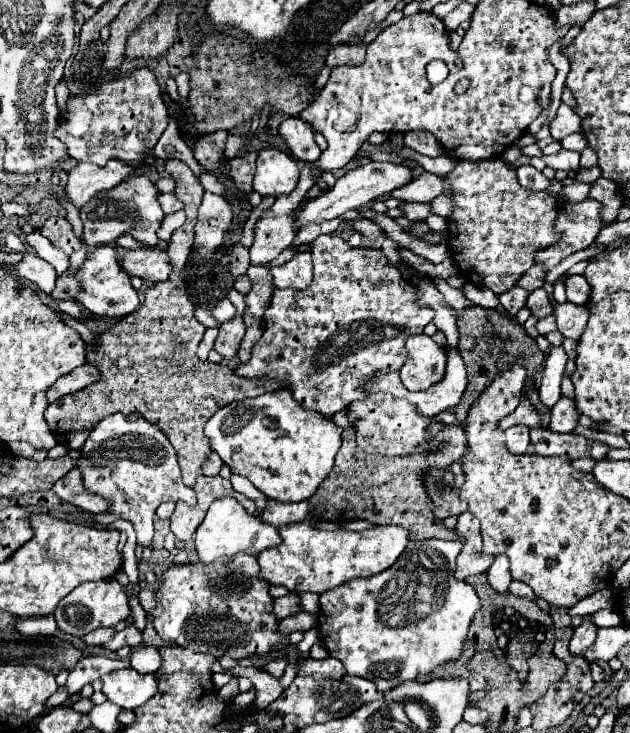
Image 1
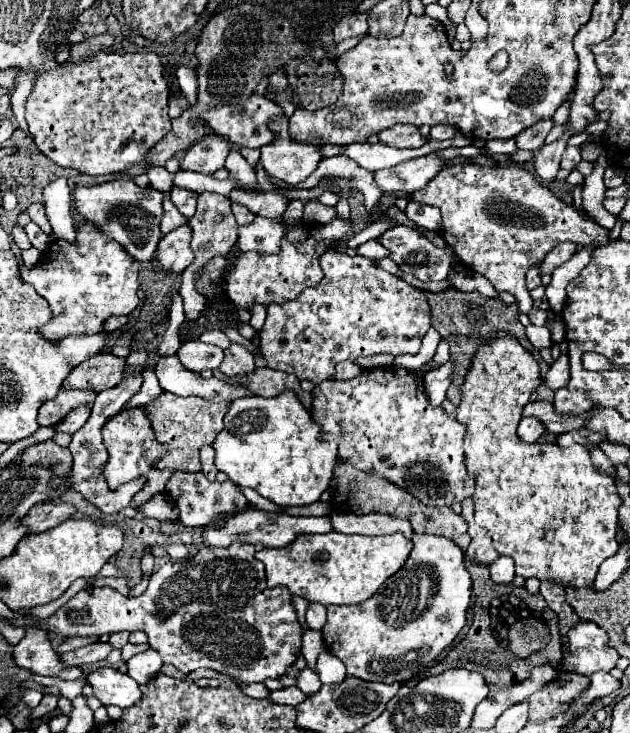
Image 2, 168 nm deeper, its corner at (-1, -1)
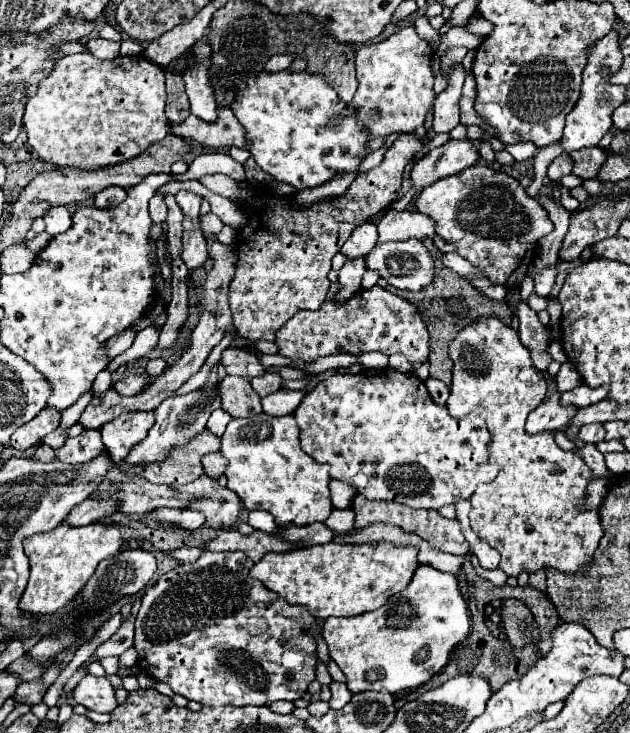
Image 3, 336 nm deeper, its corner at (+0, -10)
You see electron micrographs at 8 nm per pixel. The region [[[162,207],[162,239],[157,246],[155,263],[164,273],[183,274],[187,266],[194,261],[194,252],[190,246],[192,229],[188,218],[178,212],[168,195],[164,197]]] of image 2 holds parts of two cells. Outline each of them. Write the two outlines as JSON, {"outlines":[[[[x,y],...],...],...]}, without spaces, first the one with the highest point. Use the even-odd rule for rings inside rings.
{"outlines":[[[[168,195],[164,197],[162,207],[163,218],[160,222],[160,233],[162,235],[167,235],[167,233],[173,232],[173,229],[180,228],[180,225],[188,222],[188,218],[178,212],[177,207],[170,201]]],[[[189,222],[173,229],[173,232],[162,235],[159,241],[155,263],[164,273],[183,274],[187,266],[194,261],[194,252],[191,249],[192,229]]]]}

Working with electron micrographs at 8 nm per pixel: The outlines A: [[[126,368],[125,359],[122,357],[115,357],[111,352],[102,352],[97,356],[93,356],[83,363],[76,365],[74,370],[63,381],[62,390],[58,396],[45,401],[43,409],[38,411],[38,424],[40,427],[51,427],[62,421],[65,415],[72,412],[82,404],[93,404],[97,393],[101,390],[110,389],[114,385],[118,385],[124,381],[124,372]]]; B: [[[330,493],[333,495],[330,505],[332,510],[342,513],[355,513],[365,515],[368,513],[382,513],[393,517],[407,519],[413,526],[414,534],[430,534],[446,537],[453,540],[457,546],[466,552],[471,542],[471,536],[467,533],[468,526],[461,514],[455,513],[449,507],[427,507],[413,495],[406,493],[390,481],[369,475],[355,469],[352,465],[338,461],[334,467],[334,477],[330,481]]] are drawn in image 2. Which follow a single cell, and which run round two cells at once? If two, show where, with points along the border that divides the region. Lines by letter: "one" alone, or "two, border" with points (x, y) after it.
A: two, border (62, 390), (90, 389), (95, 394)
B: one

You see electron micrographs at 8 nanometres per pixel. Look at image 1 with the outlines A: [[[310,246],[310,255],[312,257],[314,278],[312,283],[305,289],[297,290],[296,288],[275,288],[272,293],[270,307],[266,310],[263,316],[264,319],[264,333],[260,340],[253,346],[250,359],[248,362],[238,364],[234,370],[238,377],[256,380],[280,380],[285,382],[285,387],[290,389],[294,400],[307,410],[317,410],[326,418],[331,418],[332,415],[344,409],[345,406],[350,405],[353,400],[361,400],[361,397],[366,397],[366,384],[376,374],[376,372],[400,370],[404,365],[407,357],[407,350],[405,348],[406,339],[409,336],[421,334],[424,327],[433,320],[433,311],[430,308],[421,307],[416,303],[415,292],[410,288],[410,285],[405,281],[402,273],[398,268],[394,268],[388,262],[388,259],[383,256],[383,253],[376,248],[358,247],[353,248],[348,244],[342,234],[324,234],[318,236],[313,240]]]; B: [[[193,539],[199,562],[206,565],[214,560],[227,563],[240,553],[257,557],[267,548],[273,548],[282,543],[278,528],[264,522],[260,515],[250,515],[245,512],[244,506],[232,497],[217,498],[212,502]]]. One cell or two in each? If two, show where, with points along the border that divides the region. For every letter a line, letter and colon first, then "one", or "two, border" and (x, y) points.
A: one
B: one

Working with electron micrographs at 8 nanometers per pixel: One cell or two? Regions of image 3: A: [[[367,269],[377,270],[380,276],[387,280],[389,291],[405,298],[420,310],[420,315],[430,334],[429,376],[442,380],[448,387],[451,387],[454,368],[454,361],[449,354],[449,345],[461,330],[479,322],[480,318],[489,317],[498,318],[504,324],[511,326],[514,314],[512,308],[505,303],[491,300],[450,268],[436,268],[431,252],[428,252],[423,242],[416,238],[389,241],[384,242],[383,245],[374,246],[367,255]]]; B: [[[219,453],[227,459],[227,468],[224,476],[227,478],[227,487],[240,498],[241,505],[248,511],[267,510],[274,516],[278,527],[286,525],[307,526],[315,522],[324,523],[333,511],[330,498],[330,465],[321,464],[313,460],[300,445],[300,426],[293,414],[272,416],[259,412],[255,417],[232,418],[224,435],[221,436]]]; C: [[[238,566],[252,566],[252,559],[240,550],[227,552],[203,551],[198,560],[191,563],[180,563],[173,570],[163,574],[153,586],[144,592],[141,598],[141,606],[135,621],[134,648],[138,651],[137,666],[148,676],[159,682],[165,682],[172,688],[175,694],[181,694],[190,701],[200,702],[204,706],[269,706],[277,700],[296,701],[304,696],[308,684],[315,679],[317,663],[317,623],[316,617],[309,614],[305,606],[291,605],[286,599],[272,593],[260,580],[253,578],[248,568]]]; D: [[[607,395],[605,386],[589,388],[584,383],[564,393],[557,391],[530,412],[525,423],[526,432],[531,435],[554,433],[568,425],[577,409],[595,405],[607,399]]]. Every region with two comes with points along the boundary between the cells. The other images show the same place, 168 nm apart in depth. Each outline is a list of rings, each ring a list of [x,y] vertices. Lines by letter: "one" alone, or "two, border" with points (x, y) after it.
A: two, border (436, 268), (432, 281), (419, 290), (405, 290), (389, 286)
B: one
C: one
D: two, border (561, 393), (559, 402), (563, 405), (572, 405), (576, 409)

